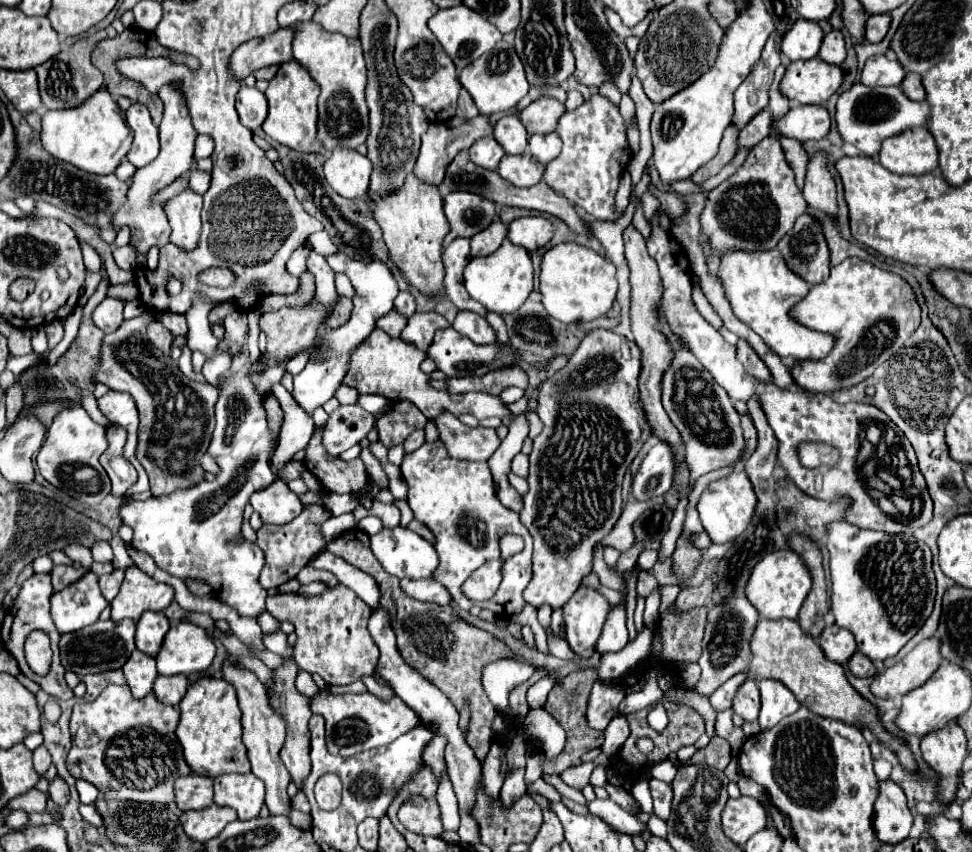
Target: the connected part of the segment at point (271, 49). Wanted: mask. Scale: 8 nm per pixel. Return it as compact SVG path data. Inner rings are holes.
M278 29L276 33L264 39L251 39L242 43L230 59L232 73L238 79L246 79L256 69L282 65L290 61L294 35L296 35L294 29Z

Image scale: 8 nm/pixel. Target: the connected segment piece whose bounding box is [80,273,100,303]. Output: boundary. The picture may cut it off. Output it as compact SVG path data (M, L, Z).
M86 273L86 281L84 281L84 291L82 291L82 297L80 297L80 303L86 303L88 295L92 295L92 291L96 289L96 285L100 283L100 273L92 275L92 273Z

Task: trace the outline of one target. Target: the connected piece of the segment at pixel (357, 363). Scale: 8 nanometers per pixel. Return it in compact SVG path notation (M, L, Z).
M374 329L370 333L370 337L356 349L356 353L352 355L352 365L350 371L344 377L344 385L350 385L354 389L358 389L360 393L376 393L376 395L384 395L386 399L390 399L392 403L398 401L412 401L428 419L436 419L440 413L452 413L454 417L460 417L462 413L470 413L476 419L488 419L488 417L508 417L512 415L510 409L506 407L506 403L500 397L488 395L488 393L464 393L464 395L448 395L446 391L436 391L428 385L428 375L420 371L420 363L422 357L426 353L422 353L418 347L414 347L410 341L404 339L394 339L388 337L382 329Z

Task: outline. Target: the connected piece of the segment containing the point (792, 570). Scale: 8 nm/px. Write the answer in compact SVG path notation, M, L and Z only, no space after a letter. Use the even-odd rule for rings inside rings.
M780 549L768 553L760 563L754 565L750 579L746 583L748 601L760 611L764 619L796 619L798 611L812 589L812 575L806 563L792 549Z

